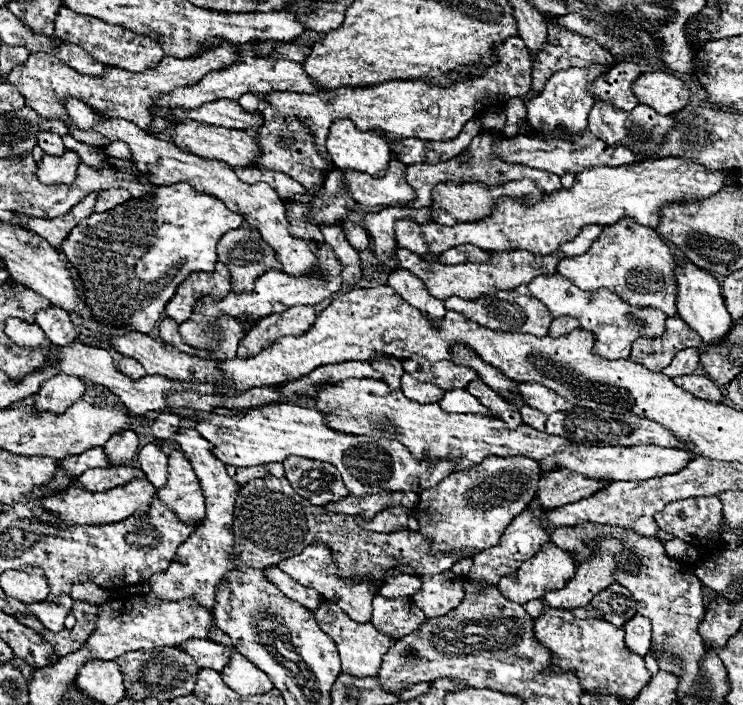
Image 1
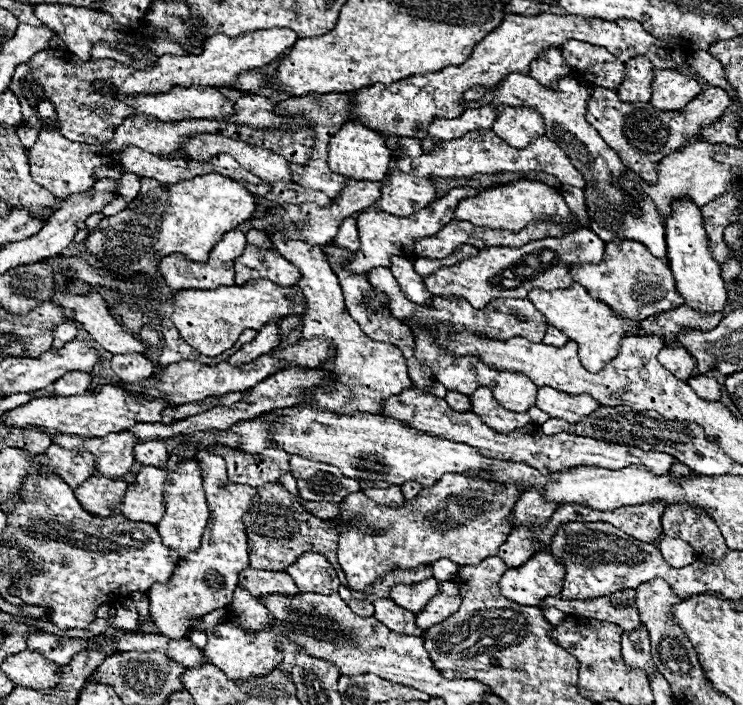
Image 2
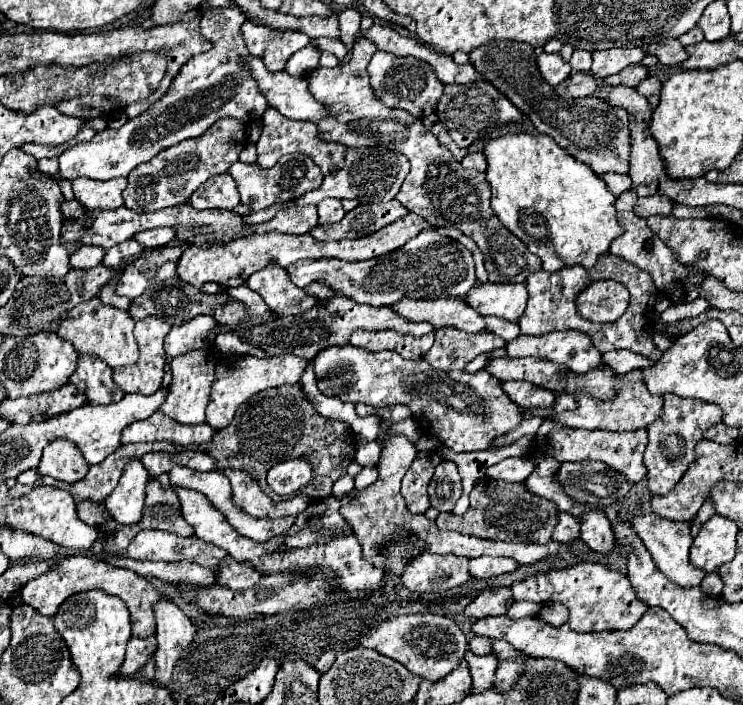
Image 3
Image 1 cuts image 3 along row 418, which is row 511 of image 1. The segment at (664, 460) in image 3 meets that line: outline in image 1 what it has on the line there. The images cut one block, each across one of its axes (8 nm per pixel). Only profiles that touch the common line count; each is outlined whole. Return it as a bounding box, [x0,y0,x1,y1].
[654,496,722,546]

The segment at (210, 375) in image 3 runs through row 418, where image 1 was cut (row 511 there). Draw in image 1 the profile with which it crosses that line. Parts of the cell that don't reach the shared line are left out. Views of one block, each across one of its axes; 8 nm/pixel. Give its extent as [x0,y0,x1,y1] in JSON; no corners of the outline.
[158,450,204,520]

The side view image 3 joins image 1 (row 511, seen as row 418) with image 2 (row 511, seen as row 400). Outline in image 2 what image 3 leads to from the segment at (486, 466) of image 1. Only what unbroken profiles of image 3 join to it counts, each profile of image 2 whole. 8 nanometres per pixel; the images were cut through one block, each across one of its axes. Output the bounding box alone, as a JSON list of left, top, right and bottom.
[338,476,522,592]

